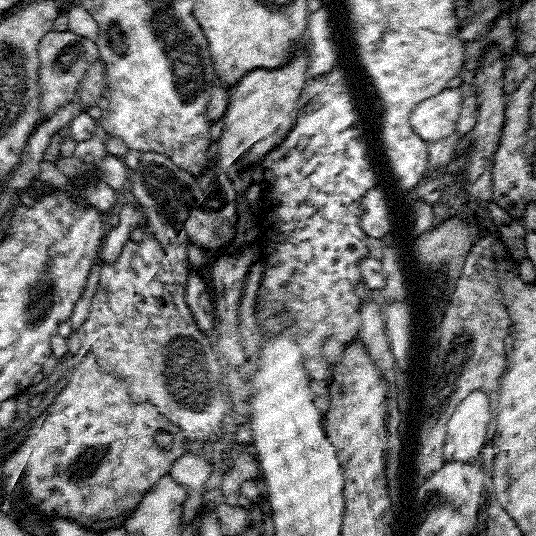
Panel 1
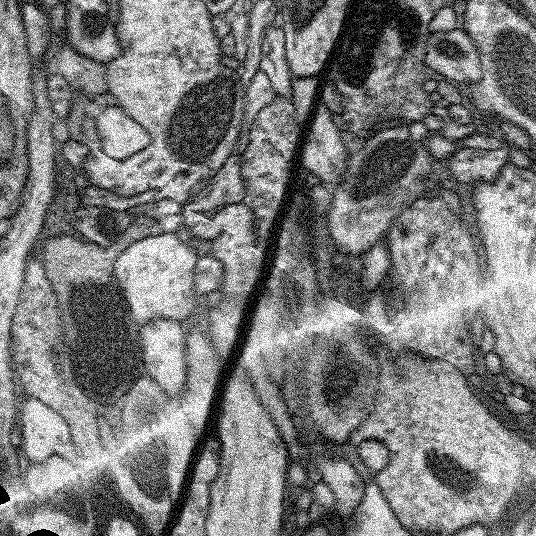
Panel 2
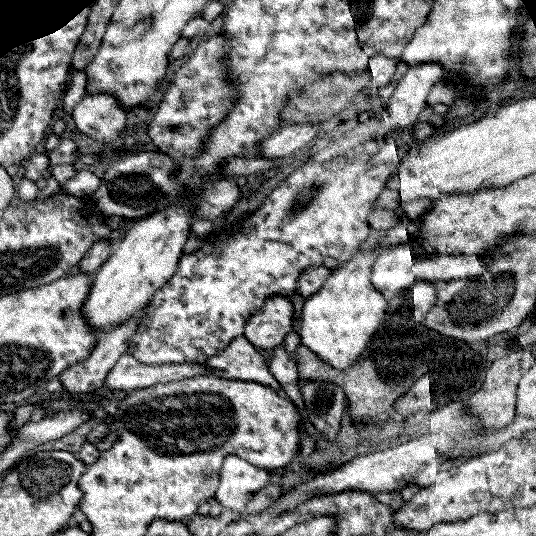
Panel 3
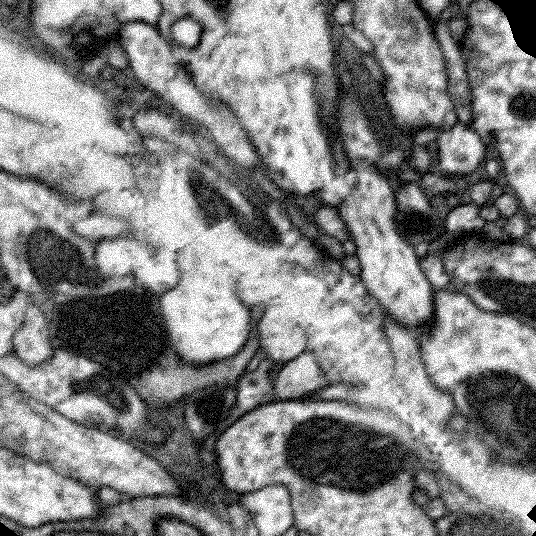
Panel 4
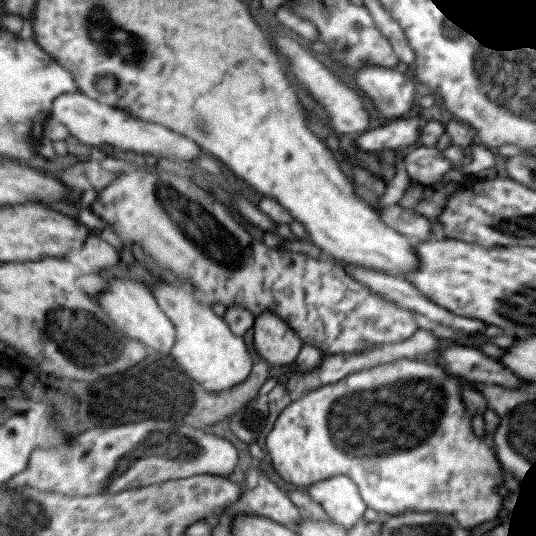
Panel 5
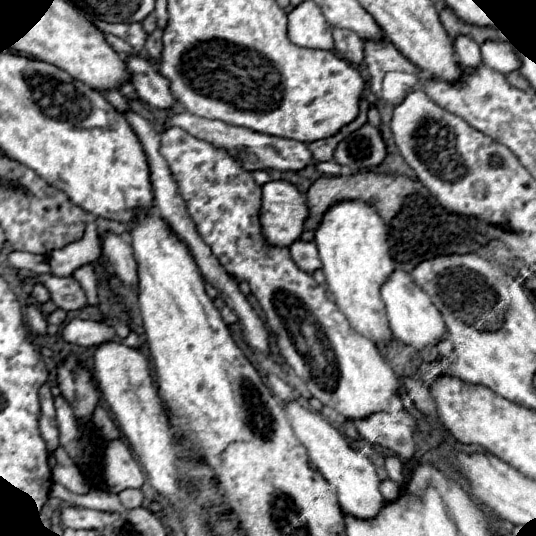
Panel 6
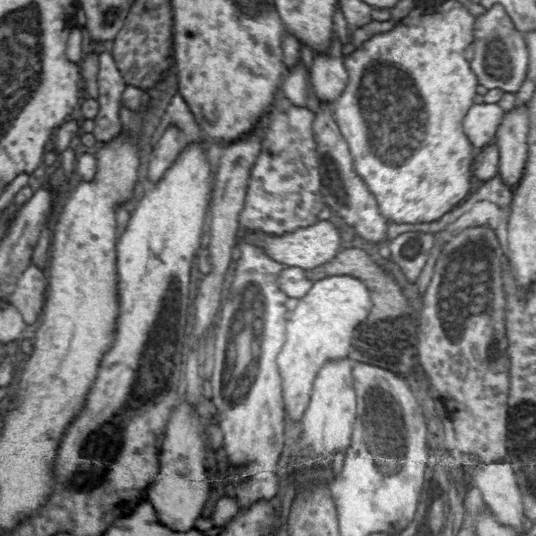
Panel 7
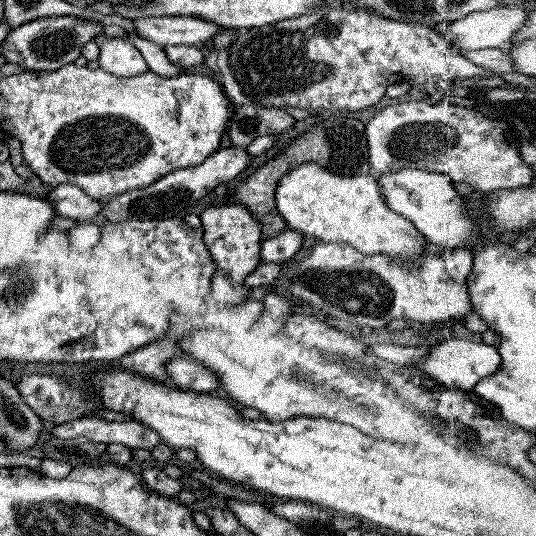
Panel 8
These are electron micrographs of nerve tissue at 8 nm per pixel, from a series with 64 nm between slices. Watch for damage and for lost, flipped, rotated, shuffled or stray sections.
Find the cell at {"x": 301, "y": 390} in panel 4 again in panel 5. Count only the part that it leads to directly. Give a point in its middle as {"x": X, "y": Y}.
{"x": 306, "y": 358}

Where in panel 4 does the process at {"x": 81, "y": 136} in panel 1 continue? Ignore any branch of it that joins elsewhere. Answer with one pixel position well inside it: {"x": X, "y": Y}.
{"x": 480, "y": 192}

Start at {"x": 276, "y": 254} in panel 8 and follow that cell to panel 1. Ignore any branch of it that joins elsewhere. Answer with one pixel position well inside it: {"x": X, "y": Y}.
{"x": 371, "y": 269}

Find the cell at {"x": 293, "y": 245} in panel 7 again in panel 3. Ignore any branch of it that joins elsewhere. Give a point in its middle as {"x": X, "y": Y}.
{"x": 267, "y": 329}

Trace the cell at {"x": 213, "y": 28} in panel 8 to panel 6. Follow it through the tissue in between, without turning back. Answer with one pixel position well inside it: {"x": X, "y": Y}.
{"x": 339, "y": 6}

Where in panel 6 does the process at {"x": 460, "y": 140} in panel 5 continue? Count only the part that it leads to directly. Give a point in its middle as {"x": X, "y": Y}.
{"x": 38, "y": 324}

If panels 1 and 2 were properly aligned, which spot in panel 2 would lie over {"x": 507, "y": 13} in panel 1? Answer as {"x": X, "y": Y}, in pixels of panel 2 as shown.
{"x": 67, "y": 29}

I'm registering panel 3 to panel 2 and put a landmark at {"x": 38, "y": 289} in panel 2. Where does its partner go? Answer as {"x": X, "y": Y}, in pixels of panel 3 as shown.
{"x": 404, "y": 427}

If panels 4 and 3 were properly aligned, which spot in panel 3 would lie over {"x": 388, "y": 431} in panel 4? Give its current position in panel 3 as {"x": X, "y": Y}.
{"x": 142, "y": 397}

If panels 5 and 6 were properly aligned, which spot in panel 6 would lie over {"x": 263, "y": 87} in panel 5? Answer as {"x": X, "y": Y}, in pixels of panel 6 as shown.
{"x": 188, "y": 419}

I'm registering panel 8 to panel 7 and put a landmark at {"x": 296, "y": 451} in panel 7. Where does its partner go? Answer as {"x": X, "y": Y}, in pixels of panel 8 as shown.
{"x": 437, "y": 232}

